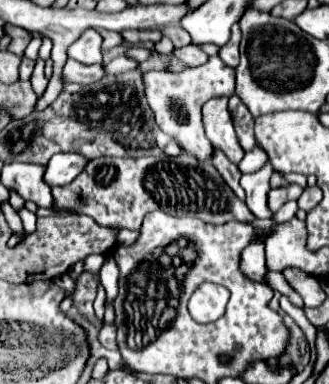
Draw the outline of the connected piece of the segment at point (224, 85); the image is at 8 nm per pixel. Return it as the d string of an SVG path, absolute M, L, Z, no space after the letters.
M210 57L210 61L202 67L188 67L182 73L168 73L168 71L148 71L144 75L144 85L146 85L146 97L148 103L156 115L158 127L172 135L184 153L190 153L198 157L200 161L206 161L212 157L212 143L204 135L202 127L202 115L200 109L202 105L212 99L212 97L230 97L234 95L234 81L236 81L236 71L228 67L220 57Z

